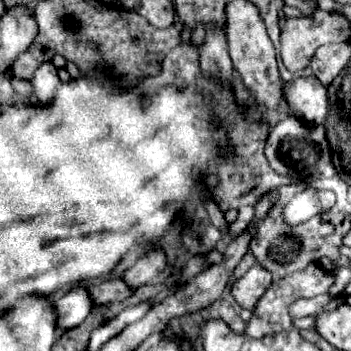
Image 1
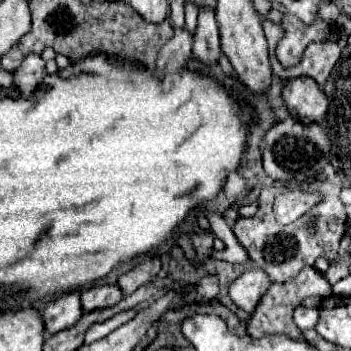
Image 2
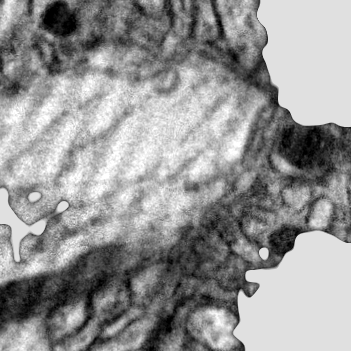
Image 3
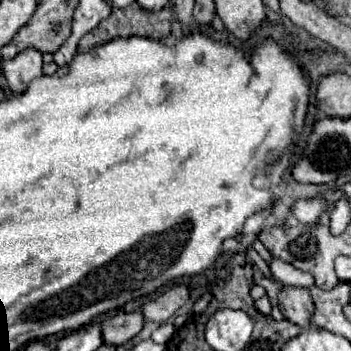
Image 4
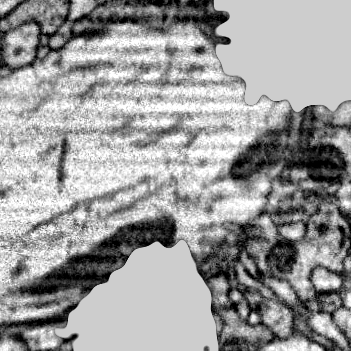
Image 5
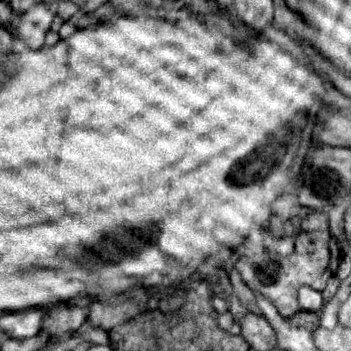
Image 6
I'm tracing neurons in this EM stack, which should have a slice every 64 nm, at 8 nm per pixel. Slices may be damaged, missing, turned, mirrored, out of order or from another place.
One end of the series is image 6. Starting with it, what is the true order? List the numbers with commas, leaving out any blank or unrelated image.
6, 5, 4, 3, 2, 1

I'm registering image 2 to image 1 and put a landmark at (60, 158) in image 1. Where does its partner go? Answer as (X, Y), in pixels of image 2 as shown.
(53, 157)

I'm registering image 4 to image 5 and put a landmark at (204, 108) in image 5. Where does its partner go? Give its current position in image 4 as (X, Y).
(215, 109)

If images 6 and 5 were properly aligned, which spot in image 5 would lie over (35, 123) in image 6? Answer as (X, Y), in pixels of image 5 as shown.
(35, 137)

